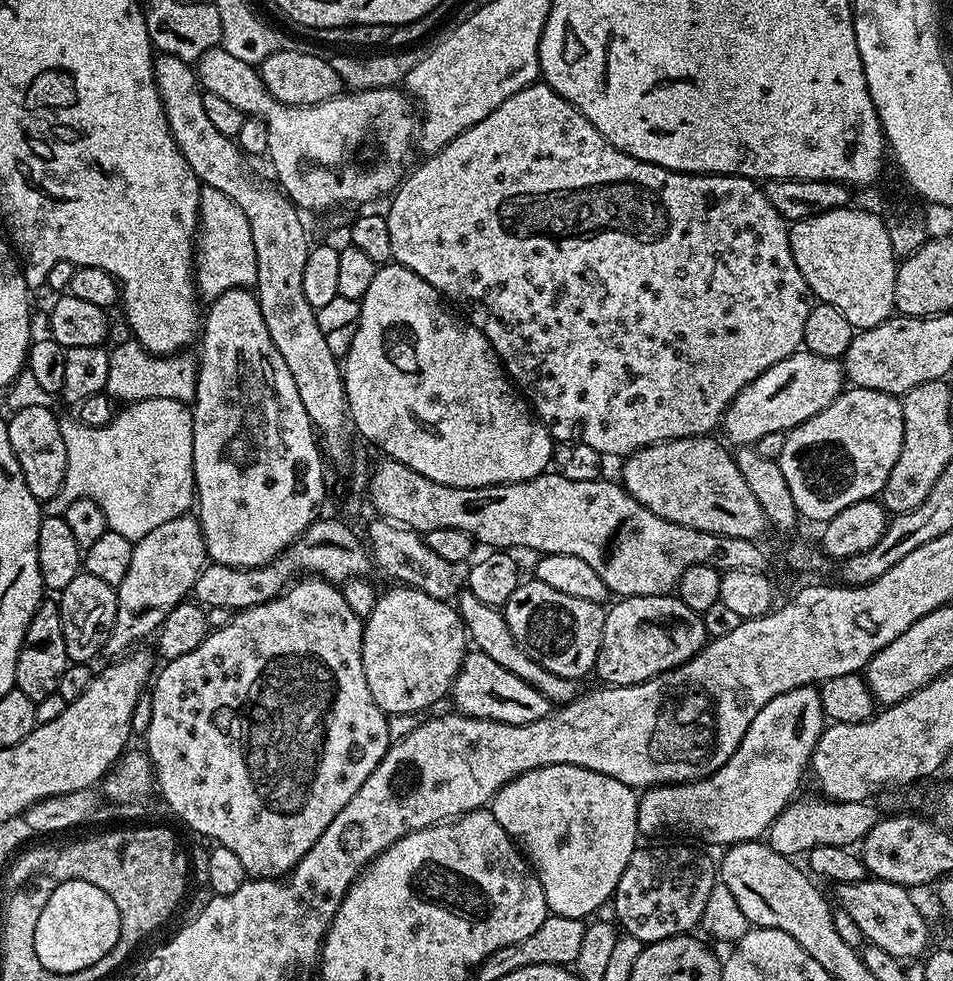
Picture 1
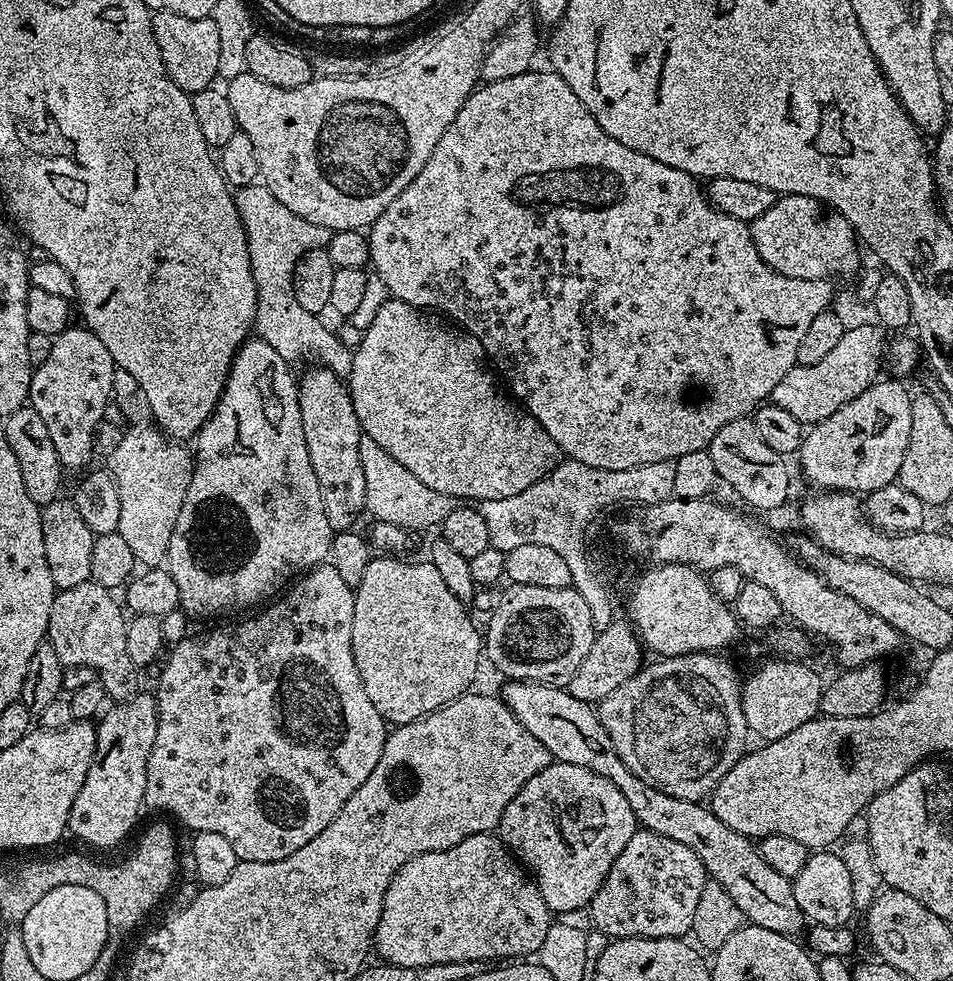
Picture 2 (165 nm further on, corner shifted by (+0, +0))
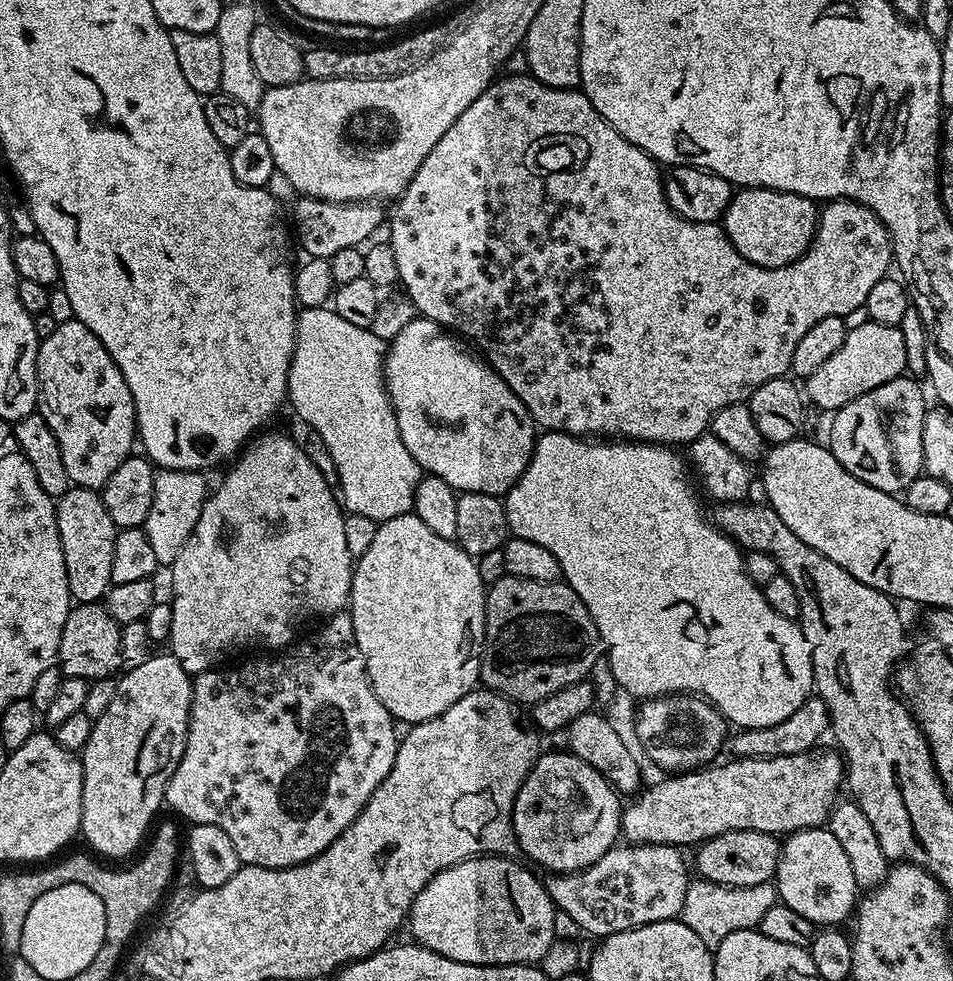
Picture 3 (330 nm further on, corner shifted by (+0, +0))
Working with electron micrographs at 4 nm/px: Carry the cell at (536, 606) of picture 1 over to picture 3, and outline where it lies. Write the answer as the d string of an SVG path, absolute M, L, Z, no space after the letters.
M506 574L487 589L484 646L480 653L483 687L531 706L566 686L588 680L594 660L601 654L594 618L590 618L590 610L586 610L570 585L534 582Z

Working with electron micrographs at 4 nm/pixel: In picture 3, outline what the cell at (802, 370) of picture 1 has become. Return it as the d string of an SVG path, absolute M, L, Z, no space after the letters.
M853 323L836 353L823 366L818 366L814 374L806 377L807 399L811 403L813 400L827 414L835 413L836 409L854 402L854 398L862 398L862 394L870 394L870 390L878 390L878 386L905 375L905 339L900 327L863 323Z

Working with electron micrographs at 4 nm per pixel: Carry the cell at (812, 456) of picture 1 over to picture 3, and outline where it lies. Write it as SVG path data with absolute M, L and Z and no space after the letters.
M907 375L899 376L896 380L878 386L878 390L870 390L870 394L862 394L862 398L854 398L846 406L836 409L831 417L832 429L828 432L827 443L830 445L834 458L842 462L842 466L854 478L866 482L883 492L893 494L903 493L914 478L924 472L924 459L922 458L922 422L926 411L924 392L915 384L915 379Z

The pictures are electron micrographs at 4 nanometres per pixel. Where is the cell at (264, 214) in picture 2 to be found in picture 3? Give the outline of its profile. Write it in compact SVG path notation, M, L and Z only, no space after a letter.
M331 307L323 308L300 308L296 317L296 350L292 354L290 370L288 371L288 399L287 403L292 404L296 411L296 416L304 424L309 424L316 431L318 439L324 443L324 448L328 451L328 456L332 459L332 464L336 467L336 476L340 479L338 484L338 496L343 507L348 512L362 514L362 518L370 518L377 522L383 522L390 518L398 518L402 514L412 512L414 502L414 490L418 486L422 469L414 462L410 450L406 450L406 442L402 442L402 434L398 434L398 418L396 411L392 409L392 400L388 396L388 387L384 384L384 357L386 355L386 342L372 332L371 328L359 328L346 322L346 318L338 318L338 314L332 311Z

